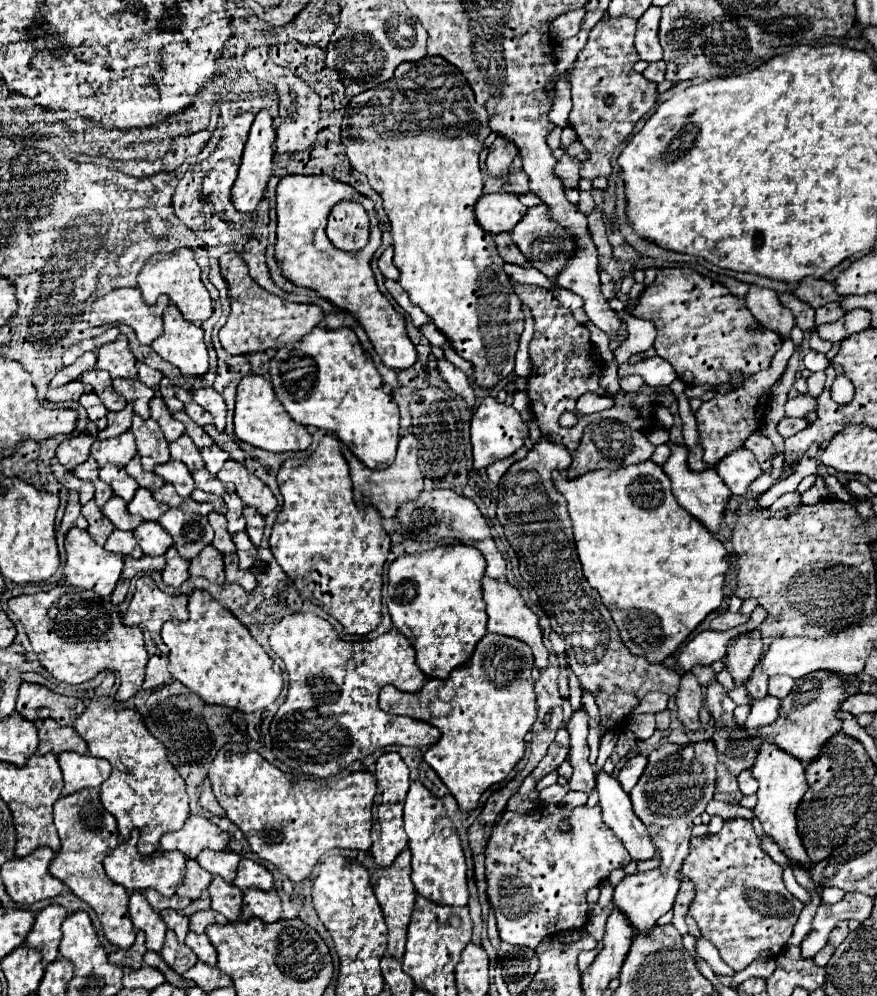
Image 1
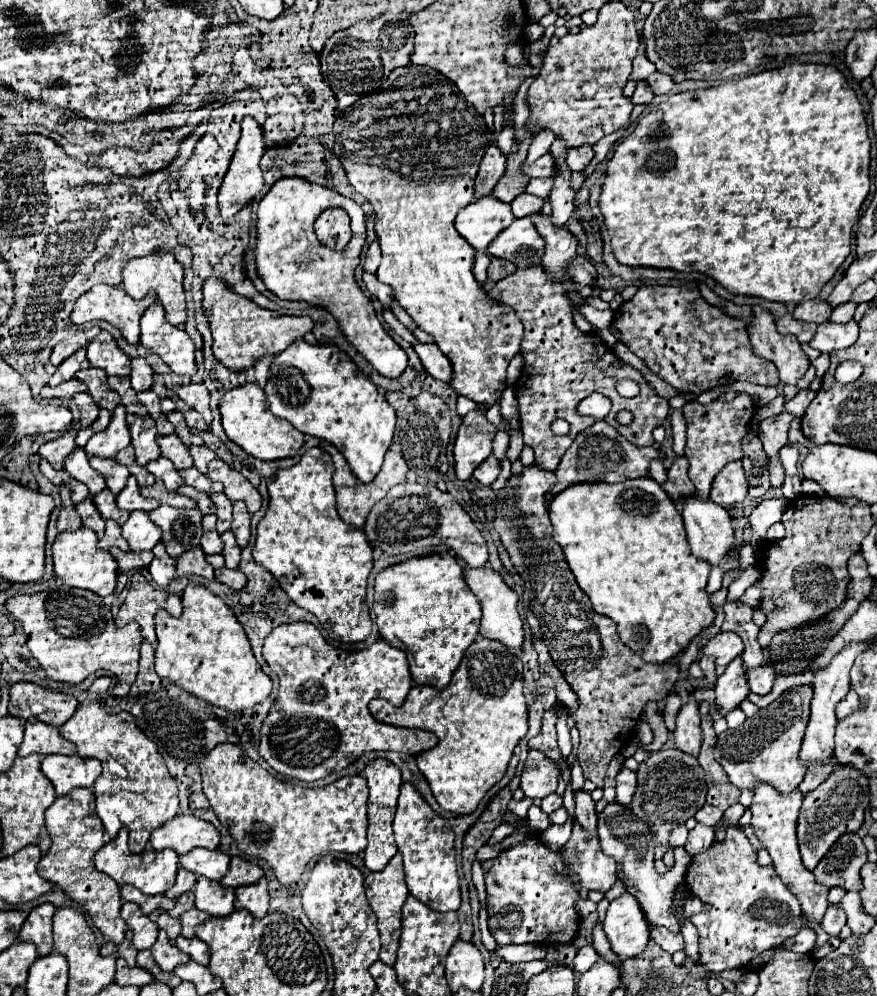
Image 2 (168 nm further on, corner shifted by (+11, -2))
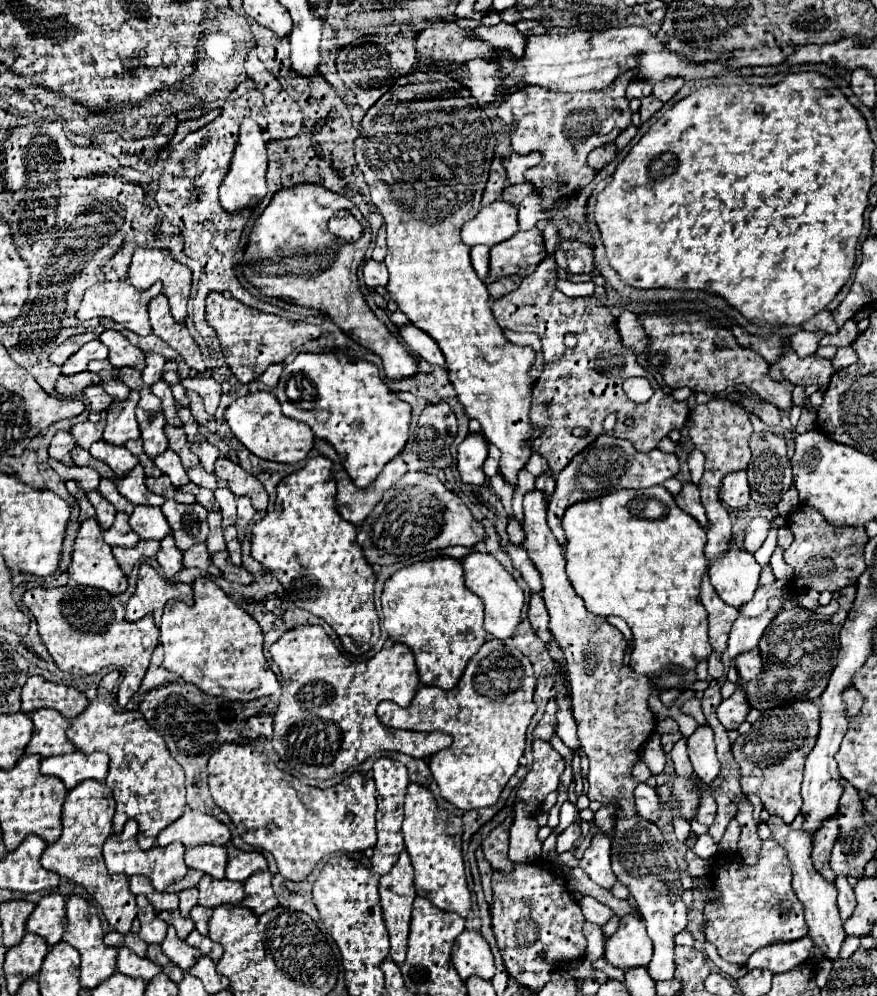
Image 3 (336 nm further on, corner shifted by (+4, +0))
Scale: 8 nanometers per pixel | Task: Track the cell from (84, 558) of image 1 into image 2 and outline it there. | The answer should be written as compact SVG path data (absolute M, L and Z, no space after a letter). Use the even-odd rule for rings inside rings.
M82 526L78 530L66 530L60 532L52 552L54 552L54 570L56 576L60 576L64 580L64 584L74 586L74 588L84 588L84 590L92 590L98 596L110 596L116 588L116 574L118 574L118 566L116 560L112 558L112 554L108 550L102 550L96 546L98 538L94 534L94 530Z

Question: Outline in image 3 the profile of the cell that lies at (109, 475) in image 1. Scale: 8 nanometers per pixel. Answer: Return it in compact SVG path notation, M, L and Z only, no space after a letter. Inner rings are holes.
M95 442L91 448L89 448L91 456L105 462L107 466L113 468L115 476L117 478L123 478L127 472L131 472L131 468L137 466L137 460L135 456L125 448L125 446L111 446L107 442Z

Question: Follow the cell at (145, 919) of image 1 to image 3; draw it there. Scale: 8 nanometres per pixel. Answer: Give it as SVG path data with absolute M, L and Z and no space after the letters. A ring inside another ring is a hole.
M137 896L137 906L139 906L139 922L141 922L141 930L139 930L139 938L147 944L161 944L165 934L167 934L167 924L163 920L157 918L157 912L153 910L153 906L149 904L149 900L145 896Z

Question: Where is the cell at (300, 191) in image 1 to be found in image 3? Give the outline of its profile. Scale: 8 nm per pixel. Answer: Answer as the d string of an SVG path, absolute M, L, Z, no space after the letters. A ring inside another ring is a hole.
M319 184L281 188L271 198L263 214L255 220L243 256L243 274L265 296L277 296L285 302L329 314L351 340L381 356L387 378L409 378L417 372L417 358L411 356L389 332L389 328L371 312L357 280L357 268L365 258L369 242L371 228L349 198L333 194ZM333 206L349 210L361 222L363 236L357 242L341 242L327 230L327 220L333 216Z

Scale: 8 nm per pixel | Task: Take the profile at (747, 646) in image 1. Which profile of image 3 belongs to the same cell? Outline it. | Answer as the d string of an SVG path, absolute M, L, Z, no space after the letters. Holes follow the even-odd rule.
M737 682L735 692L729 698L721 700L721 704L717 708L717 718L727 730L733 730L747 718L749 710L751 710L751 706L747 704L747 694L743 692L741 682Z

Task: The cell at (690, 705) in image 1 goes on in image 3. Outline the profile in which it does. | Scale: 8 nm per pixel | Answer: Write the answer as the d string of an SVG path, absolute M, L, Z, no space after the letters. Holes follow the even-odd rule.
M699 724L697 730L689 736L689 760L697 778L705 784L711 784L719 774L719 760L715 756L715 740L709 724Z

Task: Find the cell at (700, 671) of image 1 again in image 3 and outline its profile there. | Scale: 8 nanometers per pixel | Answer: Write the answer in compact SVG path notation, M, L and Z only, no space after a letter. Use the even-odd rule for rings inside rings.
M713 652L708 658L708 674L714 679L721 678L724 673L724 664L718 657L721 656Z

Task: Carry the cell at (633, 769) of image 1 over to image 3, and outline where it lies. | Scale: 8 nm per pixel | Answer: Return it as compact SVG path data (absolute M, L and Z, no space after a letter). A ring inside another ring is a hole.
M639 784L633 792L635 796L635 808L637 812L651 822L657 822L659 818L659 798L657 798L657 790L647 786L647 784Z

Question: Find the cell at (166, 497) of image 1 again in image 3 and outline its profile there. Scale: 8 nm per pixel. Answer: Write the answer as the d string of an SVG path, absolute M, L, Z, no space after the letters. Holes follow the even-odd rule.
M163 474L161 478L147 478L145 484L147 484L147 488L149 488L151 492L161 494L163 498L175 498L175 496L177 496L177 488L171 486L171 482L167 480L165 474Z

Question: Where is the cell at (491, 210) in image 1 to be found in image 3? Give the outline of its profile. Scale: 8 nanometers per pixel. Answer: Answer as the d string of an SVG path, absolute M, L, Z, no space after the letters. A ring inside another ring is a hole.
M493 202L477 212L473 220L463 224L461 238L467 246L495 246L519 232L517 208L507 202Z

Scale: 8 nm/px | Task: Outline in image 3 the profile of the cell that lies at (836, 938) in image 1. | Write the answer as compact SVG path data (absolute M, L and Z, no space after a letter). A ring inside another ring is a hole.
M837 876L835 880L835 886L839 890L839 898L837 898L837 906L839 906L839 914L841 914L841 920L845 922L847 916L851 916L851 912L855 910L855 894L853 894L853 888L847 884L847 878L845 876Z

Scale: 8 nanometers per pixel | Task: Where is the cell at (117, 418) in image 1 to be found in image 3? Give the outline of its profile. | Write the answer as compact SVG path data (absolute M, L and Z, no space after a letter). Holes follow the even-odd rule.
M101 414L101 422L93 424L93 422L81 422L81 424L75 424L69 432L75 436L75 442L77 446L89 450L89 446L93 442L99 442L101 440L101 434L103 434L103 426L105 426L105 414Z

